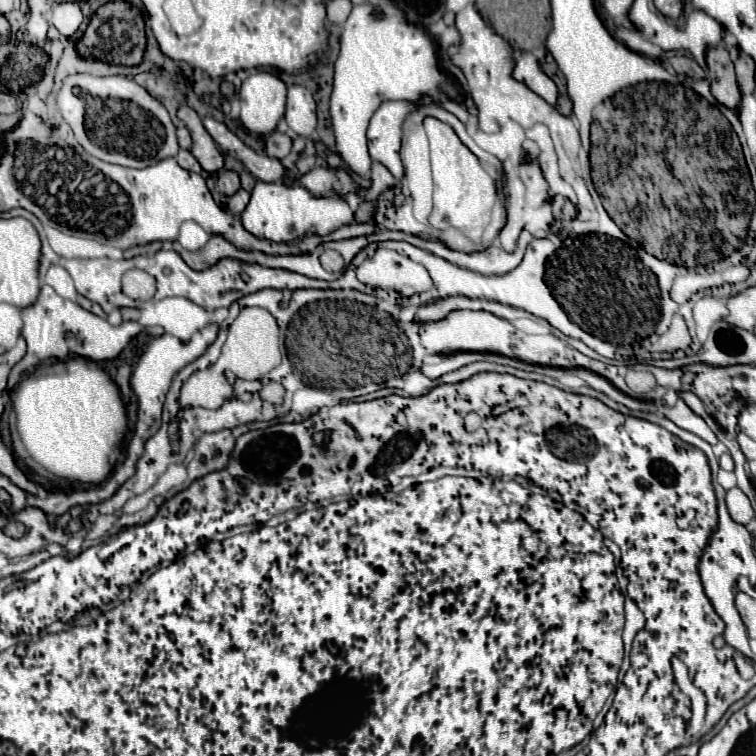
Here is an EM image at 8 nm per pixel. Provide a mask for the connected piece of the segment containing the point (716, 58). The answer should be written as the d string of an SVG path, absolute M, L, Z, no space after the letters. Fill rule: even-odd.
M709 47L707 49L707 67L709 67L709 83L713 97L729 109L739 105L741 93L735 79L733 61L725 47Z

